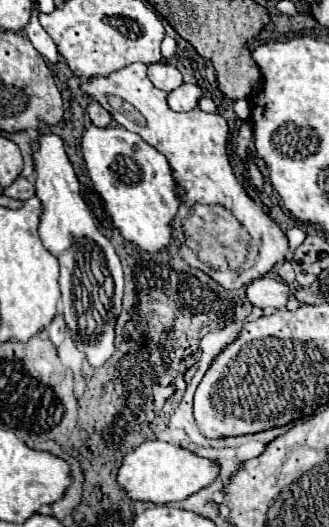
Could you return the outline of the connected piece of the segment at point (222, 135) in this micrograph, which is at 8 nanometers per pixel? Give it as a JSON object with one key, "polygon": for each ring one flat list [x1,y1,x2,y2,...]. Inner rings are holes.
{"polygon":[[131,64,125,66,117,72,113,72,107,78,91,78,89,82,85,82,83,92,89,94,91,98,95,98,101,106,105,106,105,110,109,110,109,114,117,120,117,124,121,124,123,128,137,132,147,144,151,144,155,150,159,150,163,156,167,156,167,162,171,166,171,174,175,180,175,186,179,190,183,190,183,194,177,194,181,206,179,212,173,220,173,230,179,230,181,220,185,218,185,214,189,212,189,208,193,206,193,202,205,202,205,204,221,204,225,208,229,208,235,218,249,230,251,238,253,238,253,250,245,262,245,266,253,264,253,274,249,274,249,278,257,280,263,274,267,274,279,260,283,260,289,254,289,240,287,234,281,230,281,226,267,214,261,210,261,206,247,194,247,190,243,188,243,184,237,180,231,162,229,162,229,154,227,154,227,140,229,140,229,126,225,122,225,118,221,114,209,114,203,112,199,108,193,108,189,112,175,112,169,108,167,104,167,92,153,86,153,82,147,78,147,66,145,64],[119,96,121,100,133,104,147,120,147,126,139,126,135,122,131,122,129,118,125,118,123,114,119,114,113,106,111,106,111,98]]}

